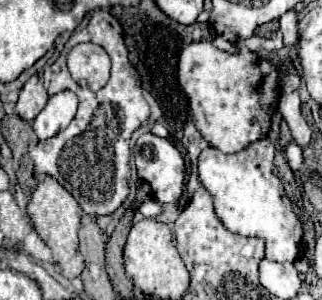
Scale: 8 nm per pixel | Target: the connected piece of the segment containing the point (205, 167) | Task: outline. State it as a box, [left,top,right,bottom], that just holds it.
[198,138,302,262]

